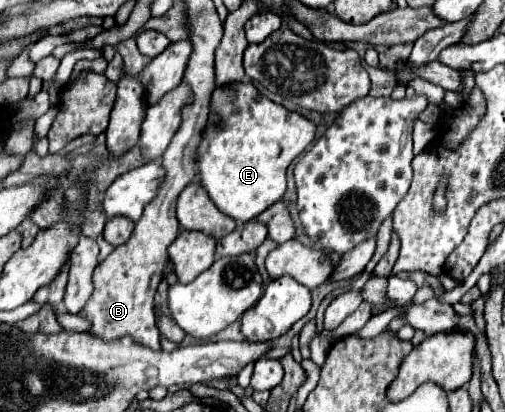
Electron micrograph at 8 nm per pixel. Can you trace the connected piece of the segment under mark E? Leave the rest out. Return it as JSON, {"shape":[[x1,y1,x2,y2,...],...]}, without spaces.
{"shape":[[236,81,234,85,220,85,212,91,210,113,218,117,216,123,210,123,202,143,198,145,198,177,214,205,236,221,250,221,272,203,276,203,286,191,286,169,298,157,308,143,314,139,314,123,292,113,282,105,272,103,250,81]]}

